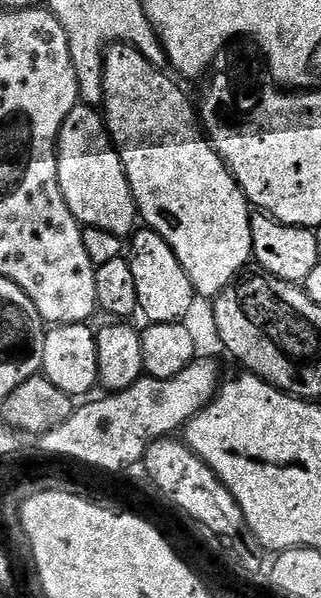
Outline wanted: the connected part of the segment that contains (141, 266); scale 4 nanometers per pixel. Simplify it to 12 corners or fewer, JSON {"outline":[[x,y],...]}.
{"outline":[[145,226],[127,259],[149,324],[182,323],[199,297],[175,250]]}

